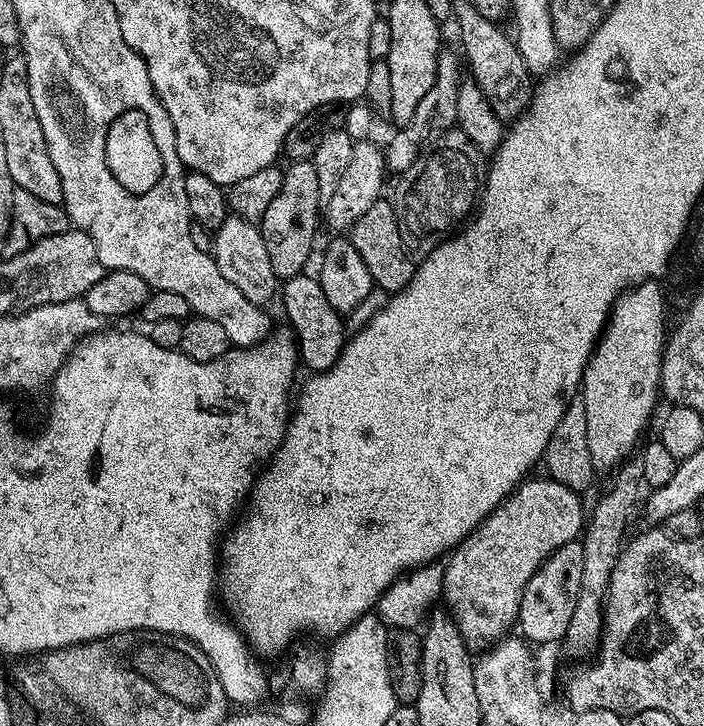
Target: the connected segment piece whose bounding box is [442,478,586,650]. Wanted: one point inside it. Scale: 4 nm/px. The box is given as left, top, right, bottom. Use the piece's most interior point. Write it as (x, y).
(484, 579)

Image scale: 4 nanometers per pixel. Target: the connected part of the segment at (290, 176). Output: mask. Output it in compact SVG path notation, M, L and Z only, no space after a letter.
M293 160L284 168L282 190L258 221L266 255L277 278L298 276L305 271L312 247L316 244L316 227L322 224L322 201L318 194L318 174L311 160Z

